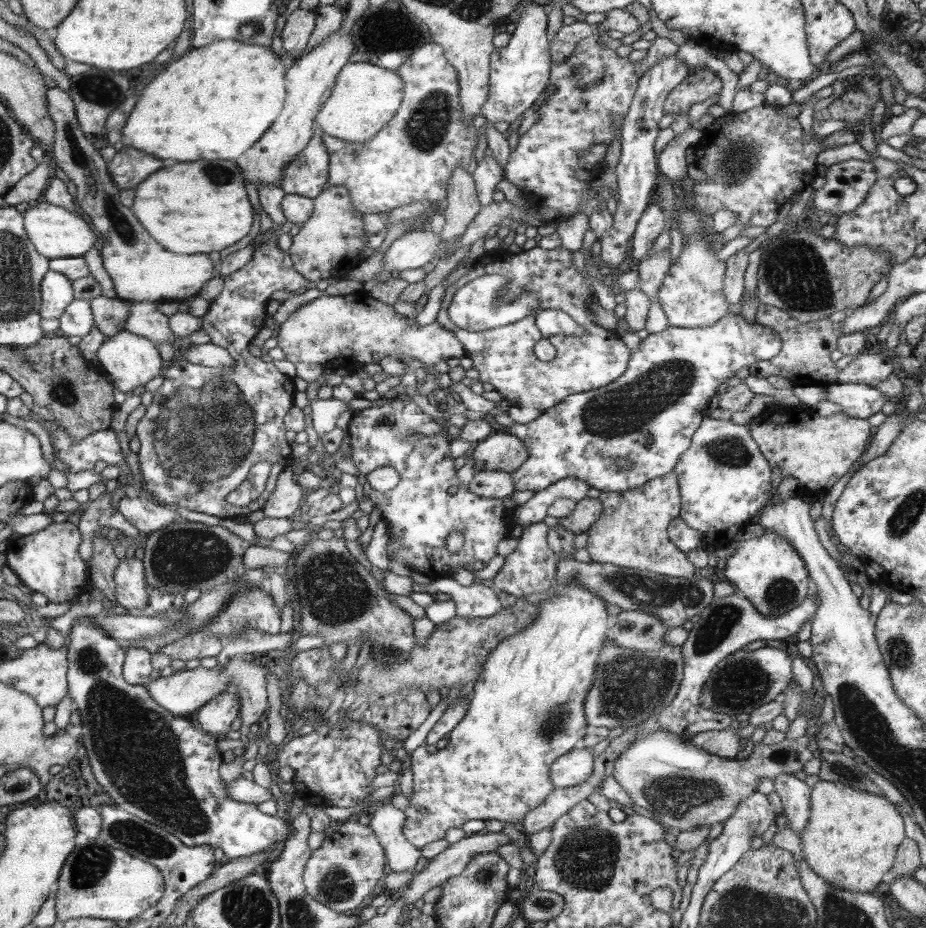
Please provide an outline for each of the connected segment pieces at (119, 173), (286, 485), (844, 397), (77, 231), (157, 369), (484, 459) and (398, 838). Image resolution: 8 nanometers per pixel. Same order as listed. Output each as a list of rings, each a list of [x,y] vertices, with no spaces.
[[[126,147],[108,161],[107,171],[120,190],[124,190],[136,188],[136,184],[158,172],[162,166],[164,162],[156,160],[156,156],[148,156],[146,152],[140,152],[134,147]]]
[[[292,466],[280,474],[272,497],[262,508],[262,512],[267,518],[293,518],[295,513],[300,510],[306,494],[301,486],[294,481],[295,476]]]
[[[831,384],[826,386],[822,400],[834,402],[842,408],[842,413],[851,417],[867,419],[880,412],[889,399],[886,394],[868,384]]]
[[[42,199],[26,209],[24,220],[28,237],[35,245],[35,249],[50,260],[83,257],[98,242],[98,234],[90,226],[88,220],[78,213],[62,208],[60,205],[50,204]]]
[[[124,328],[122,331],[106,337],[106,340],[98,349],[97,357],[105,372],[112,377],[116,388],[126,394],[131,394],[136,386],[145,386],[146,383],[150,383],[167,365],[160,358],[160,354],[156,352],[156,347],[154,341]]]
[[[500,432],[473,444],[466,458],[473,461],[475,474],[486,470],[510,473],[528,459],[528,452],[516,436]]]
[[[390,801],[379,803],[373,808],[374,811],[368,826],[382,841],[392,871],[409,872],[413,870],[420,860],[421,849],[416,848],[402,832],[406,814],[394,807]]]

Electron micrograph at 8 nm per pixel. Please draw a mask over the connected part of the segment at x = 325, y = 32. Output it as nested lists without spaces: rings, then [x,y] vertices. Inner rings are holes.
[[[341,1],[331,6],[318,5],[314,12],[316,14],[315,30],[310,40],[308,40],[308,44],[306,44],[306,52],[314,48],[314,45],[318,45],[330,34],[340,31],[344,25],[345,6]]]

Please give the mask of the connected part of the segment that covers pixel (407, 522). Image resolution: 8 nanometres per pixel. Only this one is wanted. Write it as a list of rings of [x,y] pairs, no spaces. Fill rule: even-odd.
[[[391,399],[391,402],[386,402],[382,406],[370,406],[356,411],[346,428],[350,436],[350,462],[354,463],[355,469],[358,469],[362,476],[373,472],[376,468],[384,467],[394,468],[400,476],[399,484],[389,492],[379,492],[363,481],[364,495],[382,511],[382,520],[388,527],[389,542],[386,546],[388,557],[397,560],[411,571],[426,574],[433,580],[450,577],[450,568],[471,566],[476,560],[488,565],[491,558],[499,553],[499,544],[506,539],[510,528],[508,520],[504,518],[502,499],[480,497],[472,493],[467,488],[468,485],[460,482],[457,473],[454,472],[454,458],[450,456],[448,440],[444,436],[438,436],[440,428],[412,399]],[[452,532],[460,532],[464,538],[464,545],[454,553],[446,549],[446,538]]]

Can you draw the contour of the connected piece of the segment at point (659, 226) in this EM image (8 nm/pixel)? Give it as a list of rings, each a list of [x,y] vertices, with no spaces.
[[[652,204],[643,212],[631,241],[633,262],[637,262],[637,259],[640,262],[648,256],[656,238],[662,233],[664,225],[666,225],[665,214],[658,205]]]

